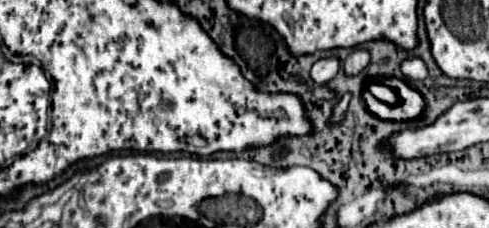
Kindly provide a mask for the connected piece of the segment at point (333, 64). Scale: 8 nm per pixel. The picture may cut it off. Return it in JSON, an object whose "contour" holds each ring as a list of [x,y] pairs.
{"contour":[[[336,56],[332,58],[320,58],[314,66],[312,66],[312,80],[314,82],[330,82],[340,70],[340,60]]]}

